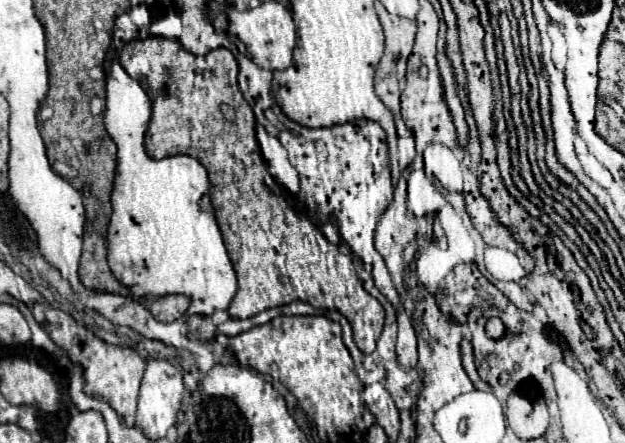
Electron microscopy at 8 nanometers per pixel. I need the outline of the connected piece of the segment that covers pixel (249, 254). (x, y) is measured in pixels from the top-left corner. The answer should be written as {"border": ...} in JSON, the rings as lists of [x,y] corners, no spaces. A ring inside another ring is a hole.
{"border":[[[149,37],[145,41],[131,41],[123,47],[121,55],[119,55],[119,61],[123,65],[123,69],[127,69],[127,73],[131,77],[135,77],[141,85],[143,85],[143,91],[147,91],[151,103],[153,103],[153,117],[151,117],[151,123],[149,123],[149,129],[145,133],[145,149],[149,151],[147,155],[151,159],[163,159],[163,157],[171,157],[171,155],[191,155],[195,159],[199,159],[199,163],[207,169],[209,173],[209,181],[211,181],[211,203],[213,203],[213,209],[215,209],[215,217],[217,217],[217,225],[221,229],[221,235],[223,235],[223,241],[225,241],[225,247],[229,251],[229,259],[233,263],[233,269],[235,269],[235,275],[237,275],[237,293],[229,305],[229,313],[233,319],[247,319],[247,317],[253,317],[255,313],[263,311],[263,309],[269,309],[273,307],[279,307],[284,304],[288,304],[292,301],[307,301],[315,308],[322,310],[334,310],[337,309],[341,315],[347,317],[347,321],[351,323],[351,329],[353,329],[353,339],[355,339],[355,345],[359,347],[359,350],[363,354],[371,354],[371,351],[375,349],[375,343],[381,335],[381,329],[383,329],[383,319],[385,319],[385,311],[381,307],[381,303],[377,299],[373,299],[361,285],[361,281],[357,279],[357,273],[353,271],[353,263],[351,263],[351,257],[349,255],[343,255],[339,250],[338,245],[327,243],[326,237],[323,235],[321,229],[315,227],[307,217],[299,217],[297,211],[293,209],[291,201],[289,201],[289,193],[285,189],[281,189],[267,173],[267,167],[263,163],[263,157],[261,157],[261,151],[259,151],[259,145],[257,145],[257,139],[253,141],[241,141],[241,137],[247,137],[247,135],[241,135],[237,131],[237,127],[229,121],[235,121],[235,115],[239,113],[239,103],[241,103],[242,93],[239,90],[237,76],[238,76],[238,63],[233,54],[224,47],[219,47],[215,51],[210,51],[209,55],[205,57],[195,57],[193,53],[185,51],[179,41],[173,41],[173,39],[165,39],[165,37]]]}

